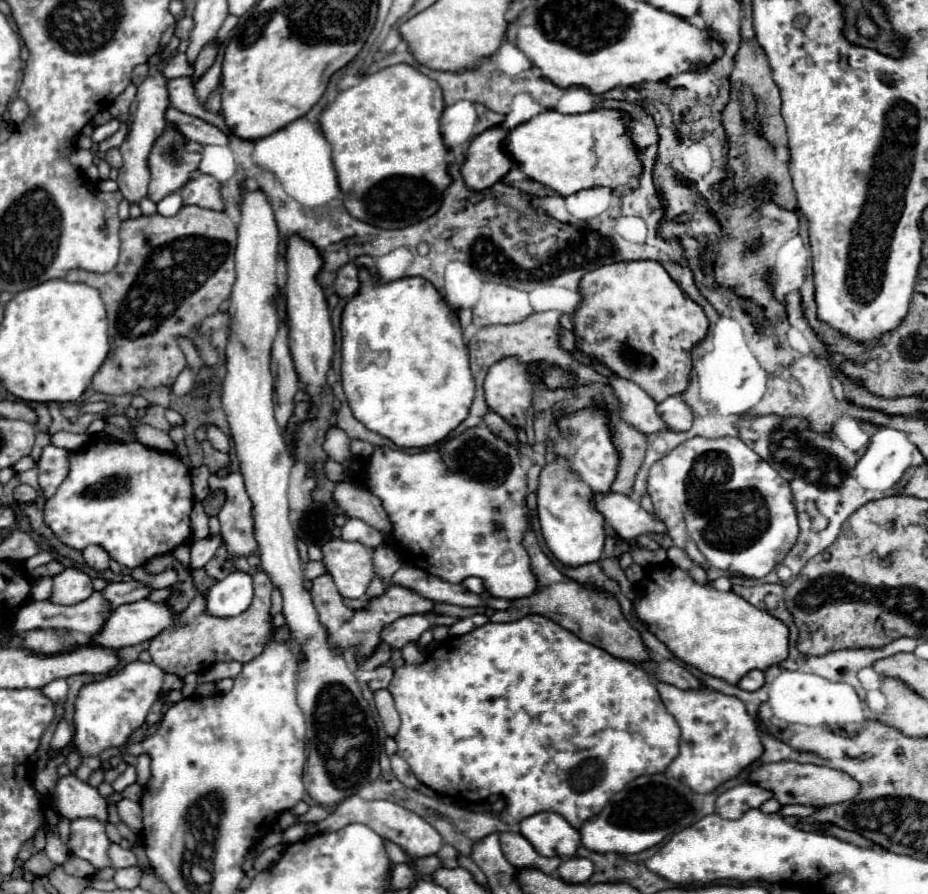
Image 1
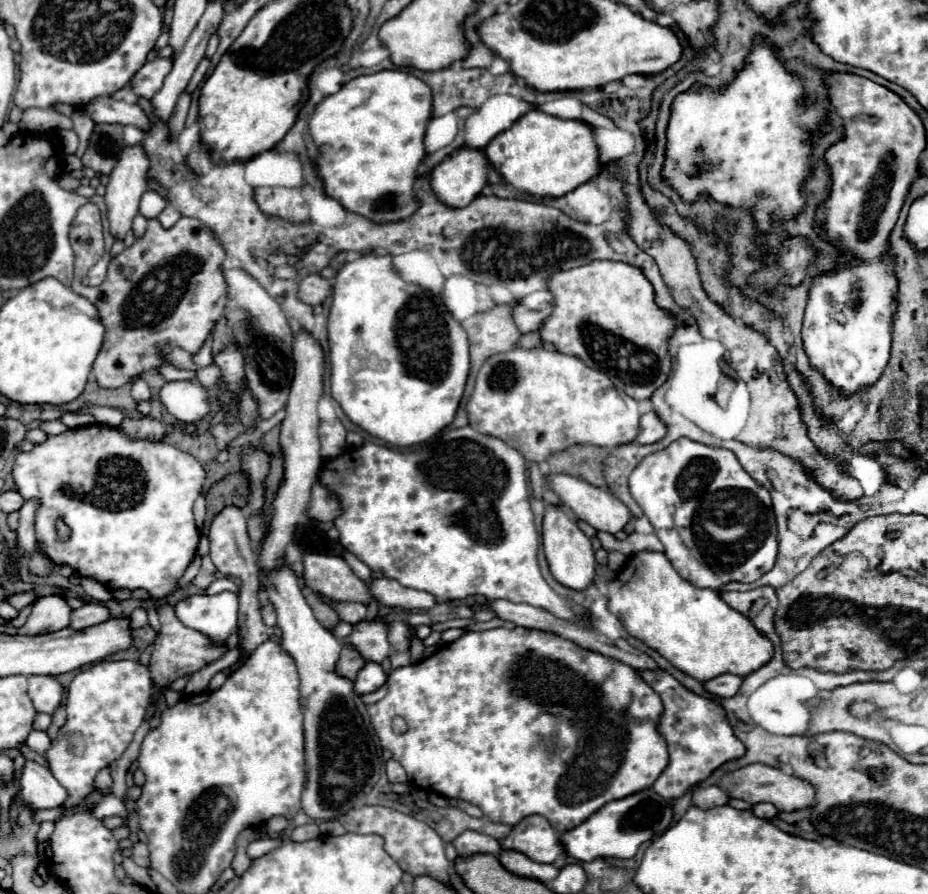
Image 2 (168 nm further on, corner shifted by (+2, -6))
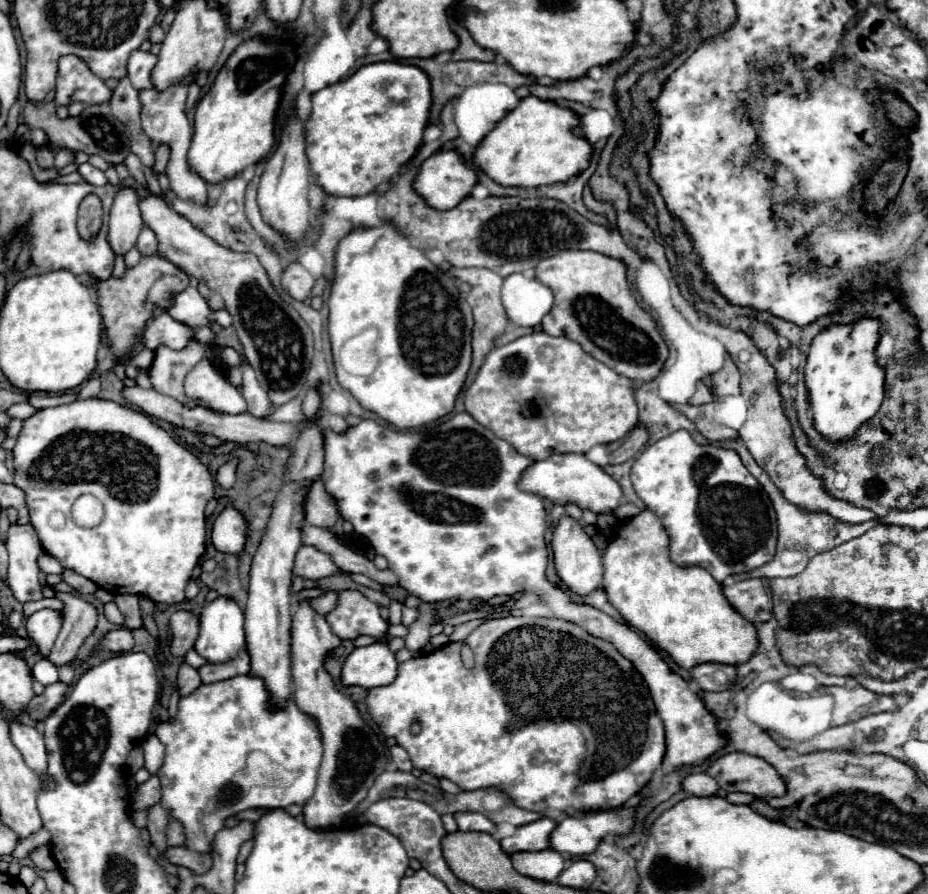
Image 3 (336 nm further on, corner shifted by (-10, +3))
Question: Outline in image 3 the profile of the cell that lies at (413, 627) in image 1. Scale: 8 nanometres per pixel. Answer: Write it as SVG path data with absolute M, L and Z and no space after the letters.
M356 590L338 594L338 606L326 614L326 620L336 636L342 640L356 640L358 636L372 636L380 642L388 638L390 624L380 616L378 604L370 602Z

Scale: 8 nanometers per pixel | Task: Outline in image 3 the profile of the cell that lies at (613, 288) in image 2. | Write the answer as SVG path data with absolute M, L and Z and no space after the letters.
M586 250L558 252L542 260L536 266L536 280L554 292L554 306L542 320L542 328L550 336L576 340L584 352L632 382L652 382L670 352L654 318L634 298L626 272L622 260Z

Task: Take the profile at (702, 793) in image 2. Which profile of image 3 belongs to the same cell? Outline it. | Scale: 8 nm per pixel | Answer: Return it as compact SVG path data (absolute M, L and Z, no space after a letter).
M688 774L682 782L684 790L694 794L694 796L714 796L718 792L718 784L716 780L712 780L712 776L708 774Z

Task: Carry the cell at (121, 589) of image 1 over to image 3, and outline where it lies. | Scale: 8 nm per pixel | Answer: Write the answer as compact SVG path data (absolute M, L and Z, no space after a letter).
M55 591L55 595L64 606L62 608L64 610L64 626L52 646L48 660L56 666L62 666L78 654L78 648L82 646L82 642L96 628L98 610L94 604L82 600L80 596L59 591Z

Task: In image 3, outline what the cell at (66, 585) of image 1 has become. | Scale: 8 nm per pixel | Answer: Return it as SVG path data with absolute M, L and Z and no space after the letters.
M54 608L38 610L26 620L26 632L34 640L42 656L48 656L62 624L64 624L64 612L54 610Z

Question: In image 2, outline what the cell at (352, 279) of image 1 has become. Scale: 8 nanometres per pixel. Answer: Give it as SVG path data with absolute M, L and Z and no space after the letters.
M306 275L298 283L298 299L306 305L320 305L332 291L332 281L318 275Z

